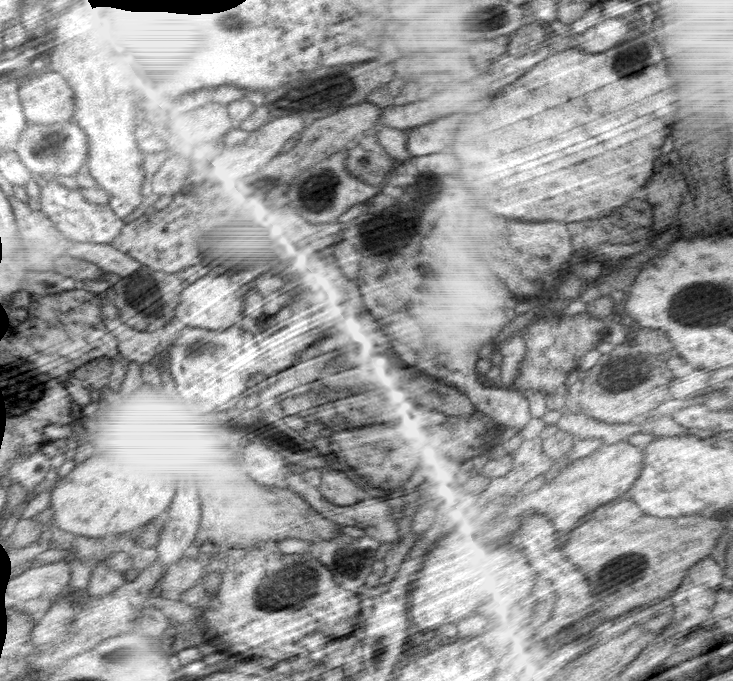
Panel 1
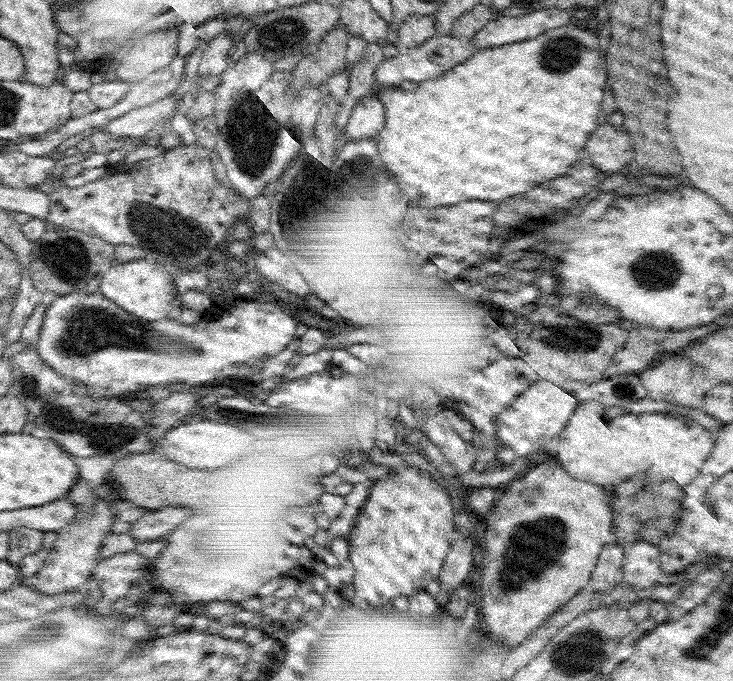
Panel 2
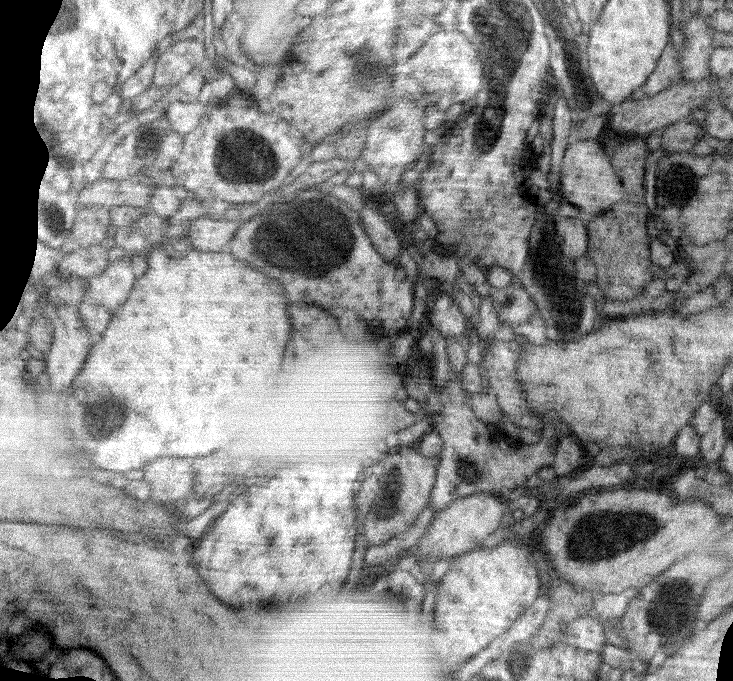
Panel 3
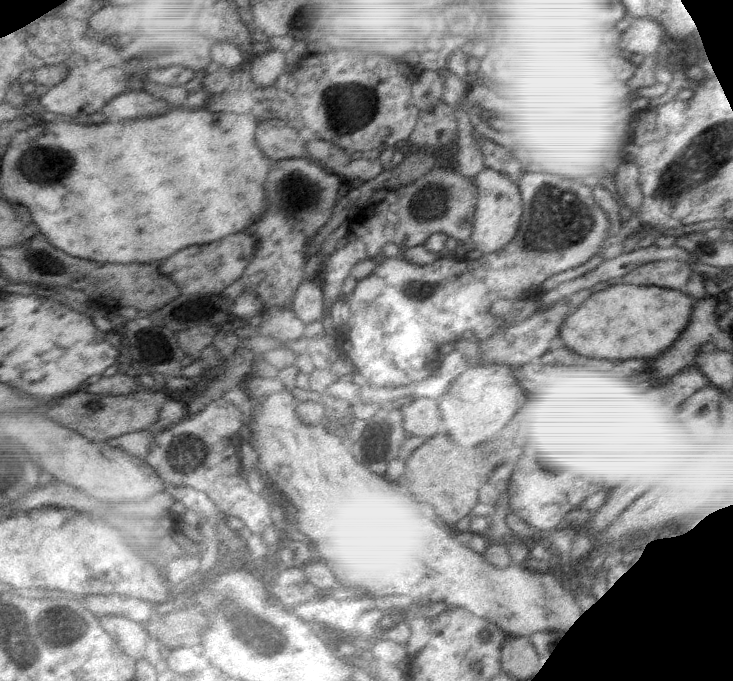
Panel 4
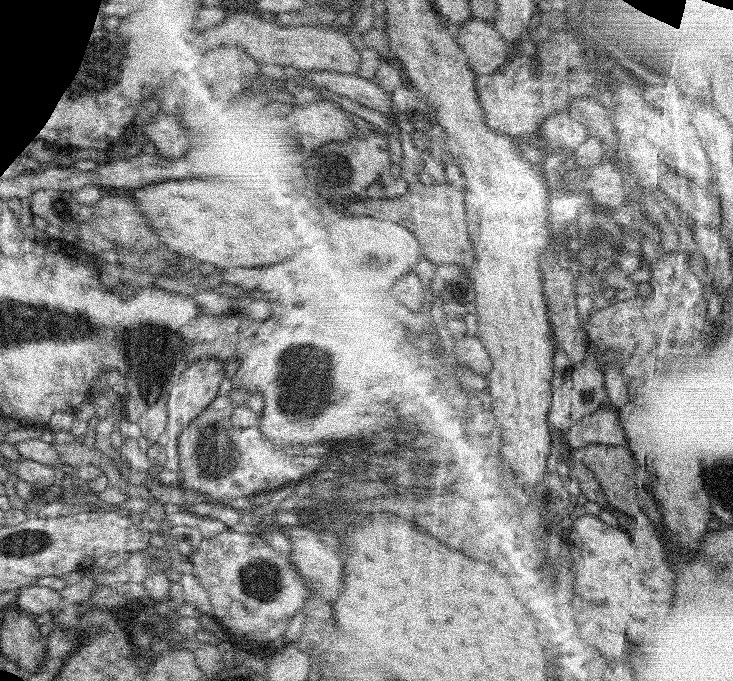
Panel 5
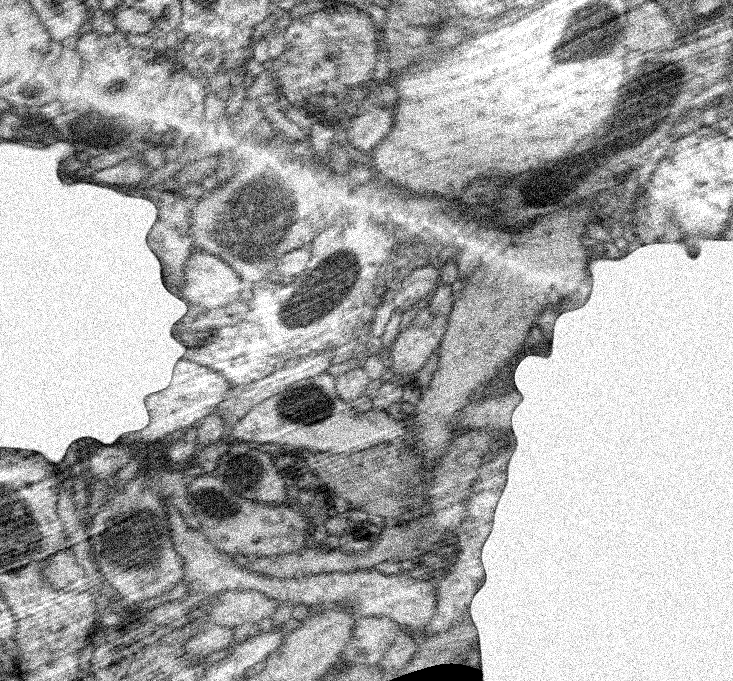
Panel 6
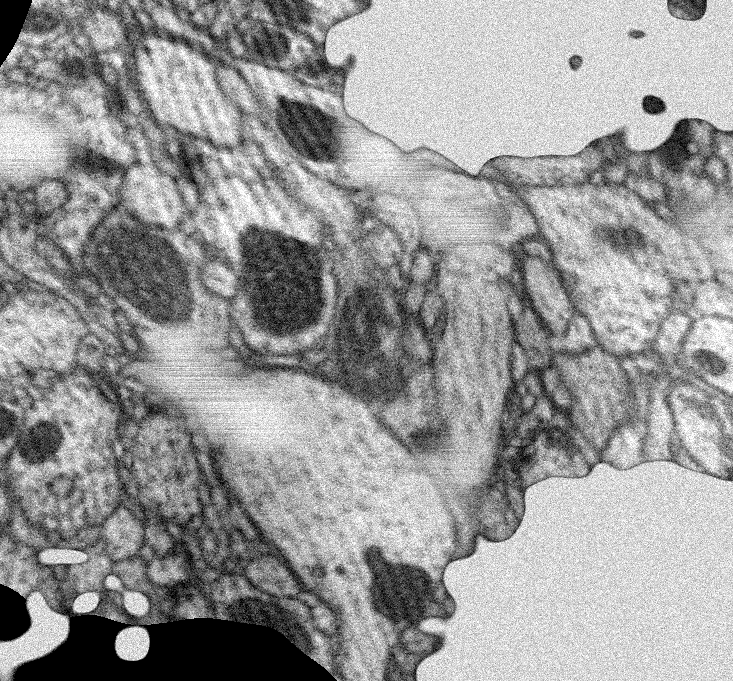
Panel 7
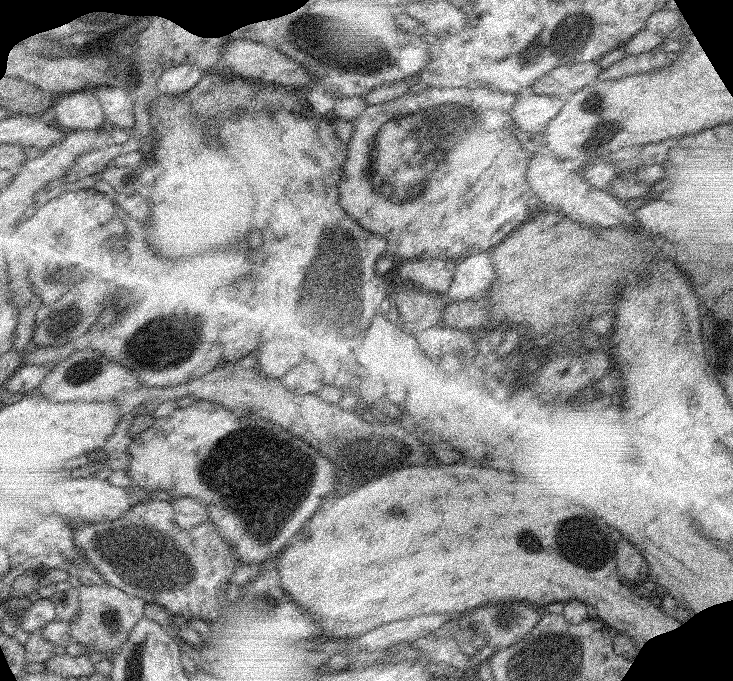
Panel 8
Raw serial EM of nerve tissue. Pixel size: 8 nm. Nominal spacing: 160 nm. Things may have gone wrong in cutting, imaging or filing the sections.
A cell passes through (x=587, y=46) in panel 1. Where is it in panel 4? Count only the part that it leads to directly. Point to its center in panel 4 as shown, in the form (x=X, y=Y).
(x=97, y=71)

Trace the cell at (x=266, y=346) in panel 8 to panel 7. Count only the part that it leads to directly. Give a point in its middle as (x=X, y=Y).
(x=396, y=211)

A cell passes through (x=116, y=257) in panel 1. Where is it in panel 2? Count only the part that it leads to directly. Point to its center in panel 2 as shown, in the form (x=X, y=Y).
(x=35, y=204)

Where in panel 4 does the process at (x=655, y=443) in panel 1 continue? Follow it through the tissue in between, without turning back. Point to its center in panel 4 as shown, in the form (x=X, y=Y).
(x=73, y=552)

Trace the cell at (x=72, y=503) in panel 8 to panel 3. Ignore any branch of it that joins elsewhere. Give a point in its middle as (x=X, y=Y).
(x=449, y=62)

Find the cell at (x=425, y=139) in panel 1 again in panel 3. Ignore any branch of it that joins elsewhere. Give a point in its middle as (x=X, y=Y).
(x=209, y=235)

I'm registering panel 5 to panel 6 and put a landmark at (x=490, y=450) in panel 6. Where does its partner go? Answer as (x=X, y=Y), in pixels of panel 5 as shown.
(x=562, y=275)

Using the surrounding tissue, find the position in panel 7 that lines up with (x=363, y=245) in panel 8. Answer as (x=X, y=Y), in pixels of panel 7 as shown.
(x=536, y=227)

